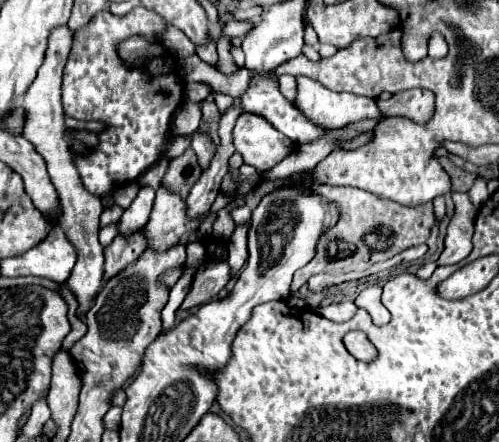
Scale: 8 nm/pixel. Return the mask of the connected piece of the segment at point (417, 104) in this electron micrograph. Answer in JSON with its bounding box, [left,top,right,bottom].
[376,89,434,123]

